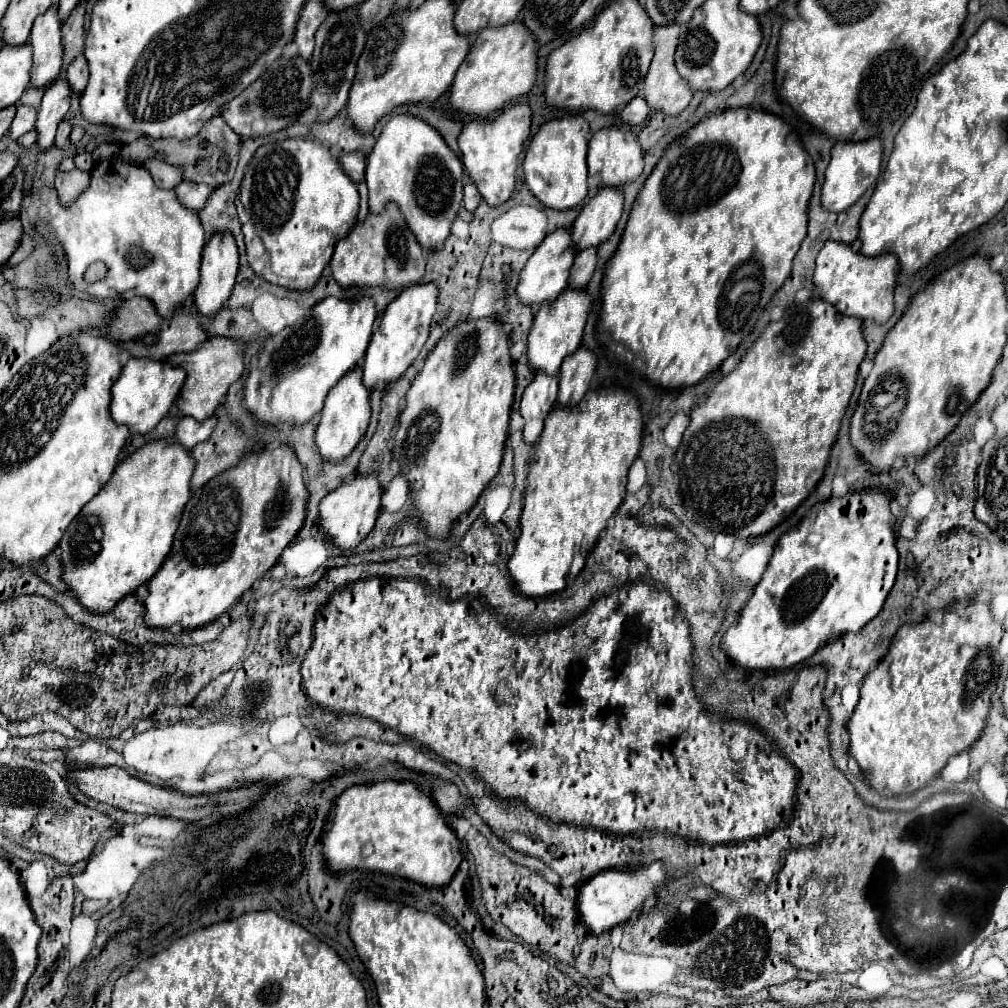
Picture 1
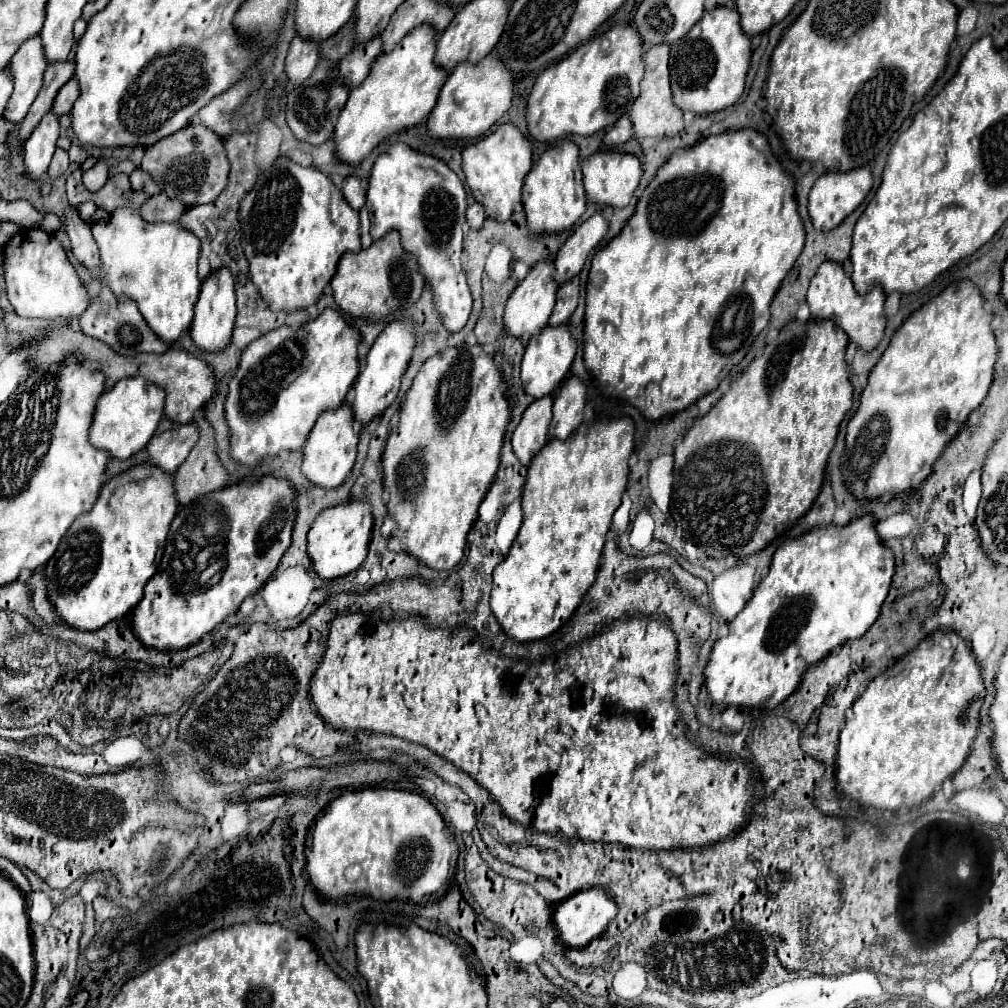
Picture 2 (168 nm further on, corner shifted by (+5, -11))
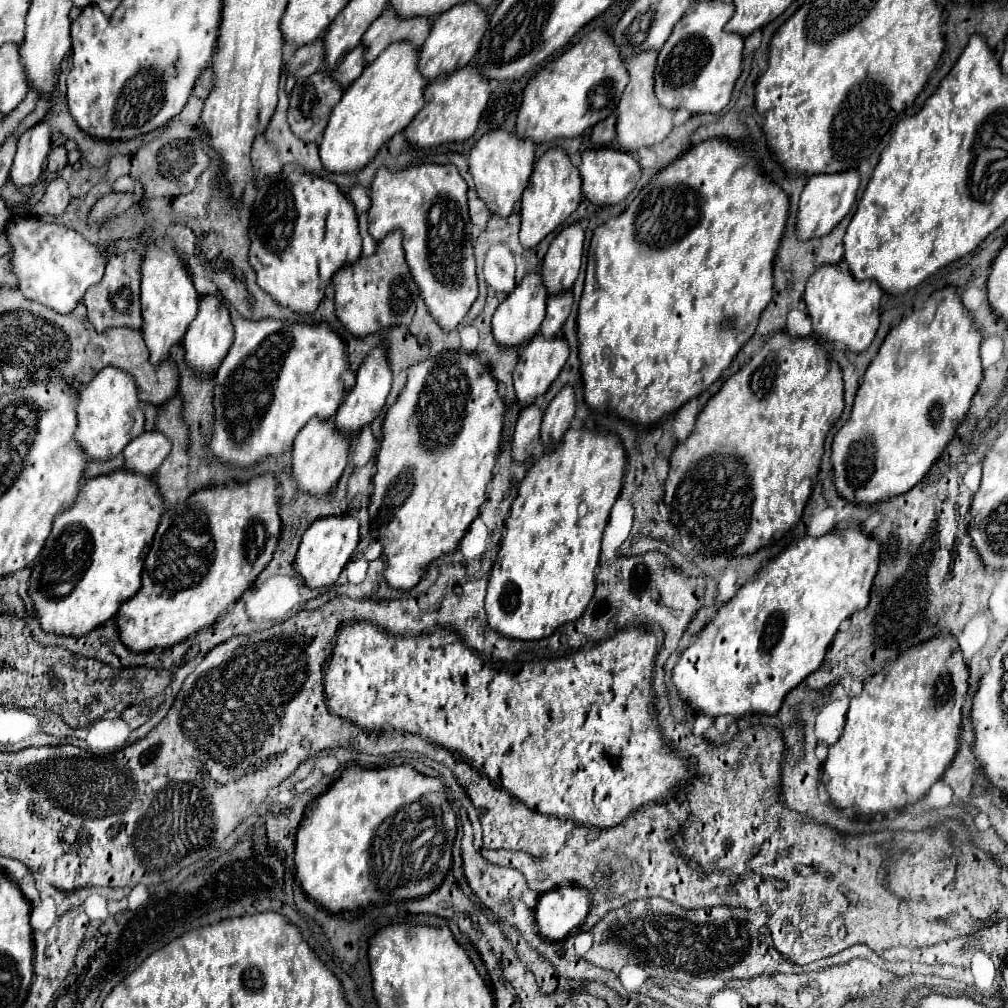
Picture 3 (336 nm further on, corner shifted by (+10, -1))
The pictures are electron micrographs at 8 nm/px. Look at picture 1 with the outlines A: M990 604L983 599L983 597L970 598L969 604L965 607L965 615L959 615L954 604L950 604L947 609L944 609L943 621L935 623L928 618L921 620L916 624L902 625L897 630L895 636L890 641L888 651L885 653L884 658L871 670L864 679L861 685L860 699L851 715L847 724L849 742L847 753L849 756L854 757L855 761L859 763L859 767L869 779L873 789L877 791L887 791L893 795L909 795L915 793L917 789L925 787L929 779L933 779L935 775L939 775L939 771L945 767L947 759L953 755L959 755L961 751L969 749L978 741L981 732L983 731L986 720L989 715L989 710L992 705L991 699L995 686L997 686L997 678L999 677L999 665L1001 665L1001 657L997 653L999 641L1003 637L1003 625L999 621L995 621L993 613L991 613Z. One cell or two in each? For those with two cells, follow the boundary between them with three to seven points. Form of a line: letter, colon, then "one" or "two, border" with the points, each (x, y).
A: one

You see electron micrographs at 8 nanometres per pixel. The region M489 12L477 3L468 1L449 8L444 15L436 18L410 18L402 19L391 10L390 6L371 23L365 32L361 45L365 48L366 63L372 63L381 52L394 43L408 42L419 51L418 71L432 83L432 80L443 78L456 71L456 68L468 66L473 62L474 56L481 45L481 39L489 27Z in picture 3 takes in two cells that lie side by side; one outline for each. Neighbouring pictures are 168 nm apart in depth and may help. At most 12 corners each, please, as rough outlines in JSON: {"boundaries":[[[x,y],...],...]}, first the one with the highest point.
{"boundaries":[[[472,1],[433,18],[419,51],[428,83],[468,66],[489,12]],[[390,6],[361,45],[372,63],[394,43],[421,49],[433,18],[402,19]]]}

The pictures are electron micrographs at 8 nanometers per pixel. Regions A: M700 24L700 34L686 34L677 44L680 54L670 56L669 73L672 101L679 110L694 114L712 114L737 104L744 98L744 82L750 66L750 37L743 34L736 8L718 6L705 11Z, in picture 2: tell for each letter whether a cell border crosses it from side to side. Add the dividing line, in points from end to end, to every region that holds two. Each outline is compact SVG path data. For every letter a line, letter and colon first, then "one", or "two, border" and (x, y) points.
A: one

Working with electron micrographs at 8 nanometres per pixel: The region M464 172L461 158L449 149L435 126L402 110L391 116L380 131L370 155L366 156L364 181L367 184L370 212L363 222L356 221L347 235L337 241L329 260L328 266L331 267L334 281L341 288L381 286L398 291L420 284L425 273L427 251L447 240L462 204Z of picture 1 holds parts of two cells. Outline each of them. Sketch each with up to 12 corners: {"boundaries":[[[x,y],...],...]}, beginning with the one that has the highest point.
{"boundaries":[[[399,110],[370,155],[368,208],[397,204],[424,251],[462,204],[461,158]],[[398,205],[368,212],[328,266],[341,288],[420,284],[426,254]]]}

